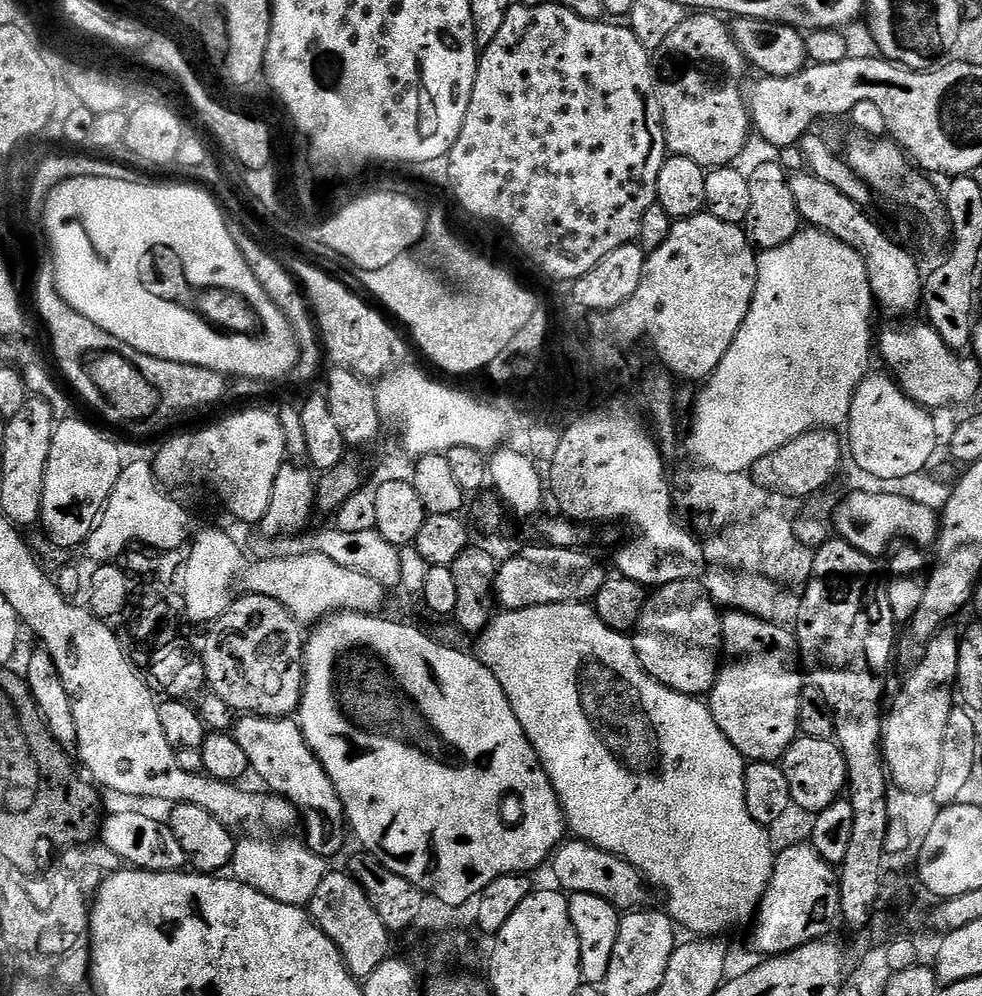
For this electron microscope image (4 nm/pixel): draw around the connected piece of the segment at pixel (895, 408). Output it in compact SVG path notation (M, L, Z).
M883 371L875 372L865 376L858 390L854 390L854 402L850 402L850 414L846 425L848 431L846 448L849 453L852 451L851 463L884 479L909 477L910 474L923 472L928 468L927 464L931 462L932 455L936 452L936 420L932 417L935 415L908 397L891 375Z

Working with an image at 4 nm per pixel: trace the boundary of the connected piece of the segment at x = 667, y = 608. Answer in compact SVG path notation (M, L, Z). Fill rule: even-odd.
M699 579L670 582L668 585L657 587L644 603L642 618L638 618L634 635L631 637L634 650L638 654L638 662L642 662L646 674L662 682L662 686L687 696L707 697L716 685L716 674L722 663L724 635L720 625L721 619L721 609L711 600L710 594Z

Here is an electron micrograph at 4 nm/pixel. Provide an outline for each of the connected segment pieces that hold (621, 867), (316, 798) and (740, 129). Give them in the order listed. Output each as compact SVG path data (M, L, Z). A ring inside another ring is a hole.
M565 839L564 843L552 853L550 869L565 893L598 894L621 910L640 910L645 907L650 893L650 885L642 873L630 862L618 858L601 848L595 848L585 840Z
M244 714L235 721L234 735L238 746L242 746L242 751L246 754L249 769L254 776L256 772L257 778L265 784L263 787L269 793L285 796L302 817L302 828L304 824L304 830L308 834L306 837L308 849L325 858L338 855L344 848L344 835L347 837L350 832L344 818L344 807L338 798L338 790L334 790L334 782L330 782L330 774L326 774L322 762L310 750L299 723L292 718Z
M688 14L678 30L663 42L660 48L654 52L654 67L658 73L658 83L656 93L660 96L660 105L662 106L662 118L664 119L664 133L666 134L666 142L668 143L668 151L671 155L681 156L682 158L690 158L690 162L698 162L698 166L702 166L705 170L714 168L729 167L744 152L744 147L748 144L748 135L753 135L754 127L752 117L749 115L749 101L746 99L746 88L744 84L744 68L746 69L746 61L742 50L735 42L732 36L732 29L727 23L723 24L721 17L716 14Z

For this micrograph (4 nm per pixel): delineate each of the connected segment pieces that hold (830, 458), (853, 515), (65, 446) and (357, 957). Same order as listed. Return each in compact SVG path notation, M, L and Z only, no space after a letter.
M817 428L804 432L796 439L776 451L760 458L750 470L756 484L768 490L769 493L788 494L794 498L804 498L826 487L841 471L843 441L838 438L839 433L833 429Z
M849 491L846 496L848 497L846 497L845 500L842 501L841 504L838 505L836 508L836 526L834 522L834 528L835 528L835 531L836 531L836 528L838 531L840 531L840 532L837 532L839 539L845 540L846 543L848 543L850 546L854 546L858 550L862 550L862 554L866 554L867 556L871 556L873 558L880 558L880 555L882 555L884 551L886 551L885 553L887 553L889 549L893 547L893 545L895 545L897 542L900 542L900 541L895 542L895 540L900 540L903 538L903 536L905 536L905 538L908 539L905 541L907 541L909 545L925 546L924 544L928 544L928 546L932 546L932 545L935 545L936 538L937 536L940 535L940 516L938 515L938 512L927 506L919 505L918 502L911 501L910 498L902 498L895 494L864 494L864 493L858 493L853 491Z
M63 420L56 425L56 433L50 442L50 458L46 462L46 486L42 490L42 514L40 524L57 550L76 548L85 543L92 529L96 527L110 494L120 477L122 459L120 448L108 436L103 436L92 424L84 420Z
M330 870L326 878L322 878L310 905L310 915L326 938L338 946L351 976L366 978L374 974L384 960L389 959L391 952L388 951L392 948L393 937L382 918L378 918L370 898L366 898L366 890L362 890L362 886L347 870Z

